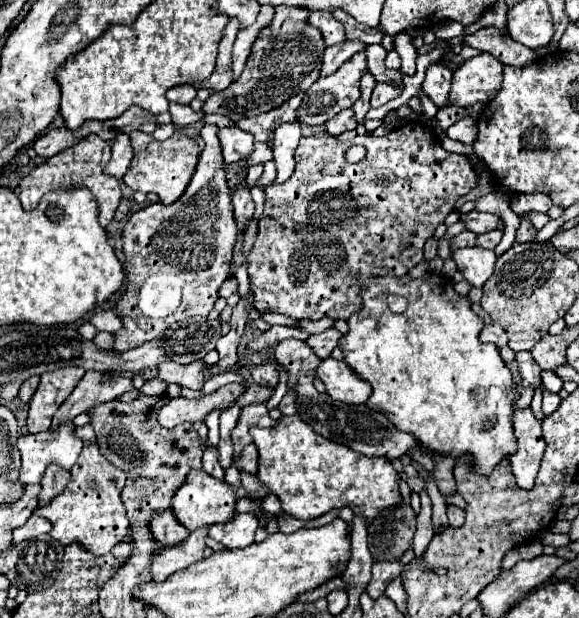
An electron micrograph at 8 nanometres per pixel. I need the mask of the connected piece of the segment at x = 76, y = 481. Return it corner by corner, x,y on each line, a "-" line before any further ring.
87,443
79,455
79,461
73,465
71,469
71,481
69,485
63,489
63,493
59,493
57,497
53,497
47,505
39,505
35,509
37,515
45,517
47,521
51,521
53,529
51,529
51,537
63,545
71,545
71,543
79,543
83,549
87,549
93,555
105,555
107,551
111,551
117,543
121,543
127,533
129,533
129,521
123,509
123,501
121,501
121,491
125,485
125,473
117,467
113,467
101,453
97,443

